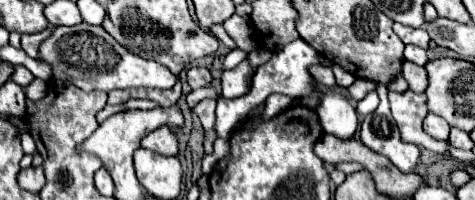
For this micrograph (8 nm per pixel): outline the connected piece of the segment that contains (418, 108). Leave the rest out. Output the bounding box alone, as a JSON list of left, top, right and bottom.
[388,90,448,152]

